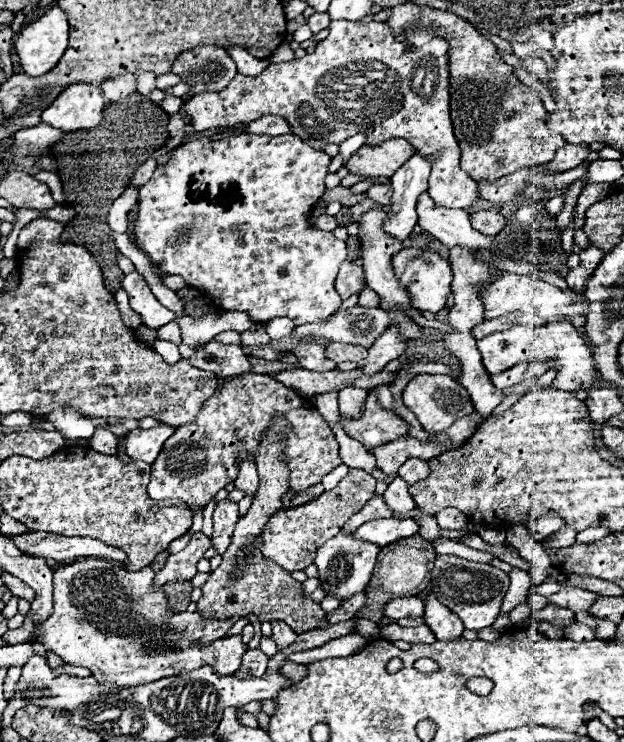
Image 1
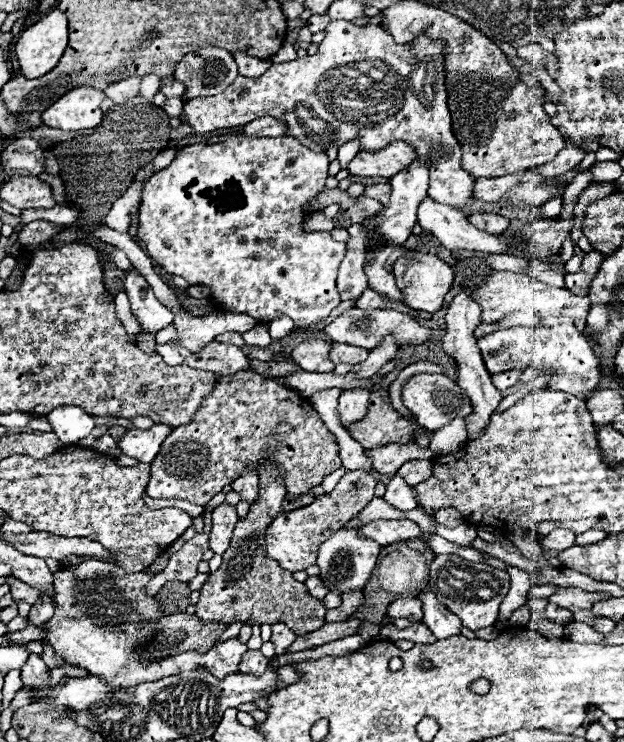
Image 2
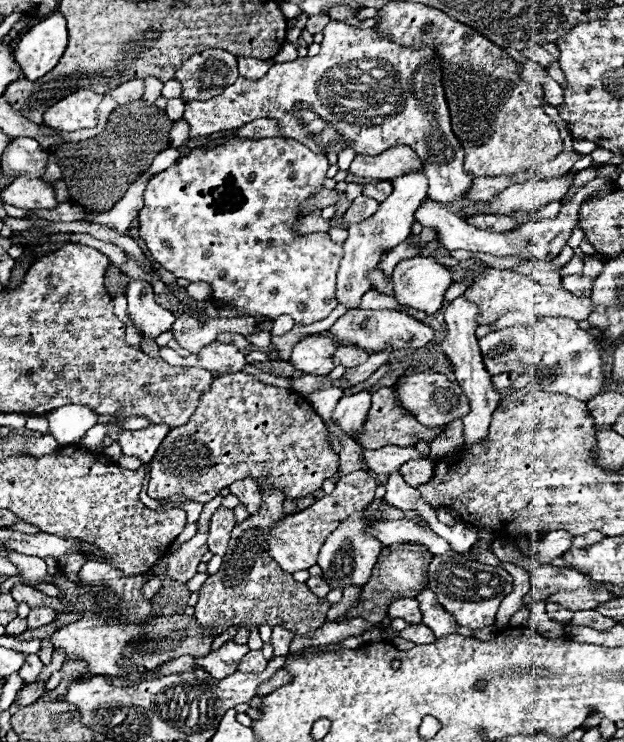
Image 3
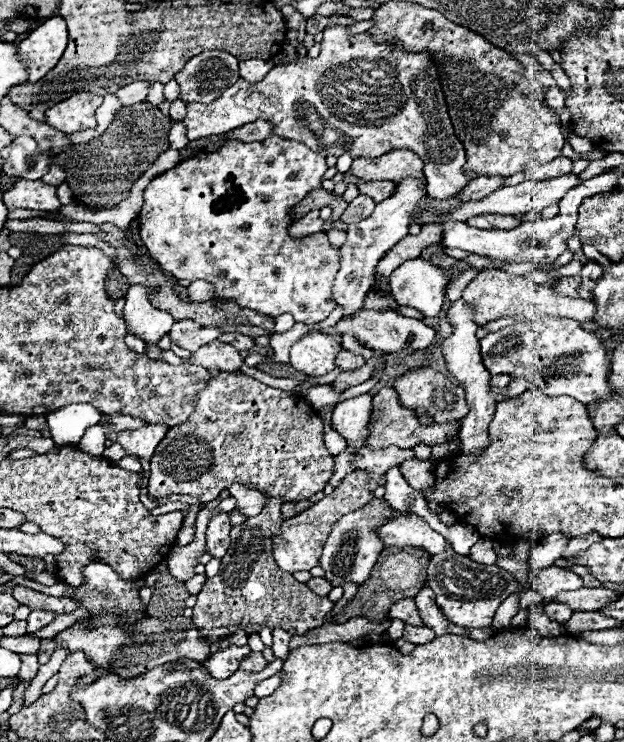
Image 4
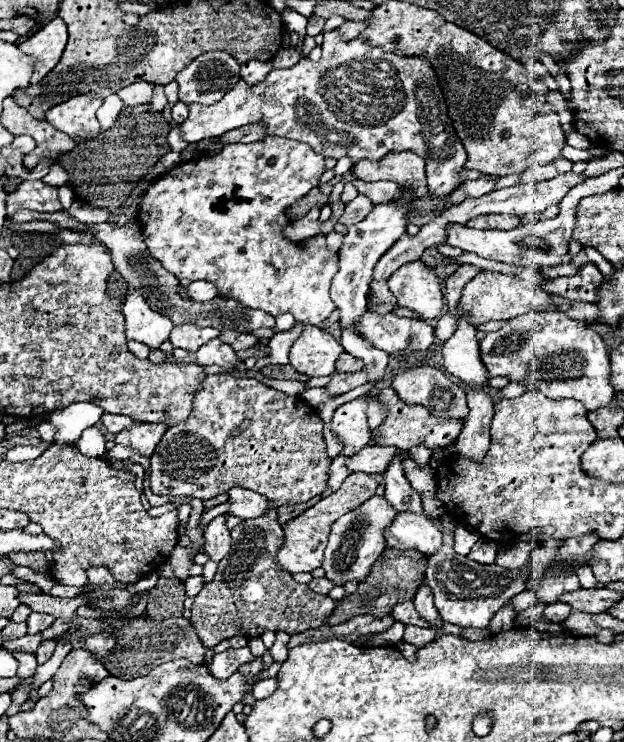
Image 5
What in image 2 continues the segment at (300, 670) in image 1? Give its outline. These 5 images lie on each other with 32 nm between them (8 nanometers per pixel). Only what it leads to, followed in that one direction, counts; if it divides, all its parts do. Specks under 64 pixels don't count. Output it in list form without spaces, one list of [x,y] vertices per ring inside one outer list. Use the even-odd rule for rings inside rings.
[[[286,664],[282,668],[276,670],[276,680],[278,680],[278,686],[287,686],[299,680],[300,673],[294,669],[292,664]]]

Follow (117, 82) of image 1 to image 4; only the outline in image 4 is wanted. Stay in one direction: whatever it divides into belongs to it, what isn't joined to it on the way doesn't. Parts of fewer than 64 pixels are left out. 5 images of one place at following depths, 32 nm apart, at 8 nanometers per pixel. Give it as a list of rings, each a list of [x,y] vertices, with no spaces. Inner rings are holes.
[[[132,82],[128,86],[122,86],[116,92],[116,96],[124,106],[146,102],[146,98],[148,98],[148,82]]]

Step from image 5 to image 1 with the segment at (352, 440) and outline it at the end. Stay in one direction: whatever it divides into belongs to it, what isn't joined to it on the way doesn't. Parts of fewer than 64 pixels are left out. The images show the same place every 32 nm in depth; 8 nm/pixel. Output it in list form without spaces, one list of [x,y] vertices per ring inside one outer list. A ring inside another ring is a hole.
[[[342,388],[338,394],[338,410],[342,416],[346,416],[348,420],[352,420],[354,416],[362,414],[362,404],[368,398],[368,390],[362,388]]]

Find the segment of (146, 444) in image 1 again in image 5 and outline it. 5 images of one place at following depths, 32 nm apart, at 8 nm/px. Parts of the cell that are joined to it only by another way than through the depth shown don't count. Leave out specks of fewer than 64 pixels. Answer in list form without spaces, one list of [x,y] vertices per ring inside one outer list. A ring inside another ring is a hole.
[[[136,424],[136,426],[124,428],[122,432],[118,432],[116,434],[116,444],[132,446],[142,456],[150,458],[154,448],[158,446],[160,438],[164,436],[166,428],[168,428],[166,424]]]

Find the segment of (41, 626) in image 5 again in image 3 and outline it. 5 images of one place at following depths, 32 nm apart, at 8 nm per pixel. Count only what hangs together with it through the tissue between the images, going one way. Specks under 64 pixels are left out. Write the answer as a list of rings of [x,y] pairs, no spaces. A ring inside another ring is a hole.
[[[32,608],[32,612],[28,614],[28,628],[40,628],[40,626],[46,626],[54,620],[56,612],[50,610],[50,608]]]

